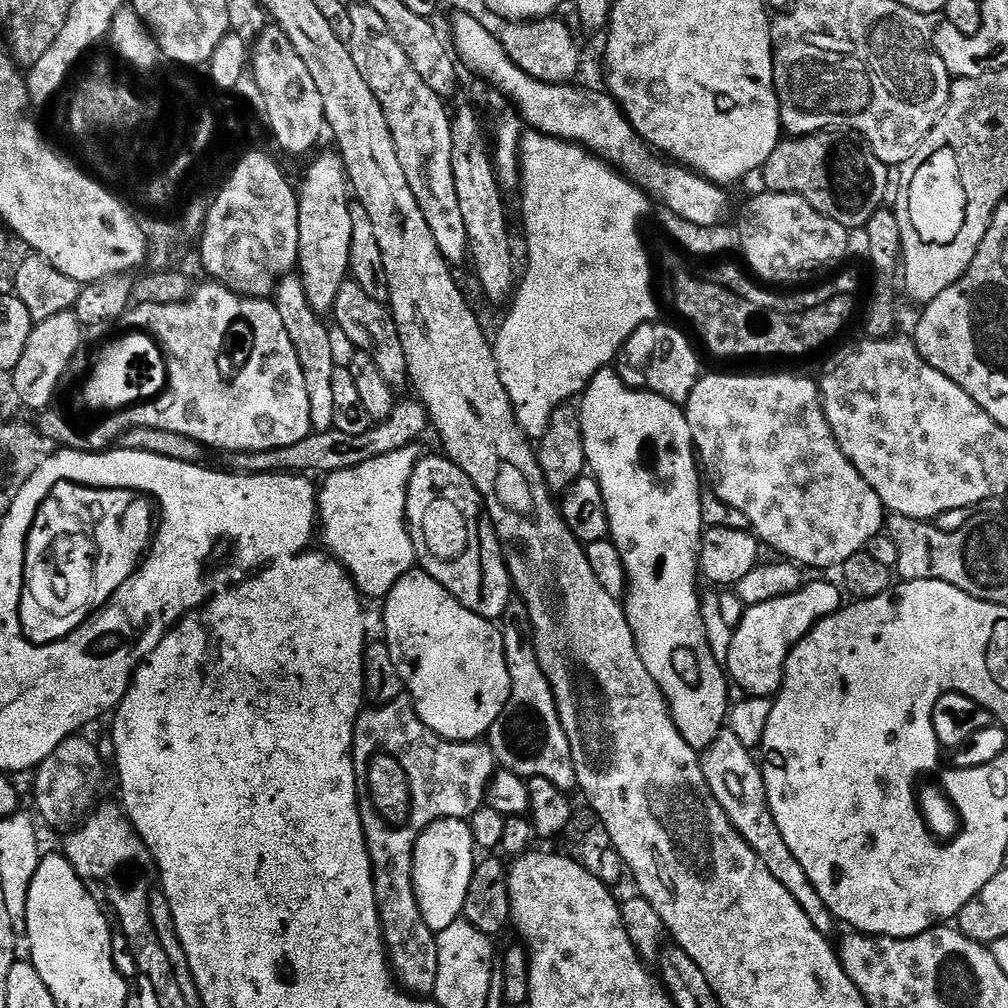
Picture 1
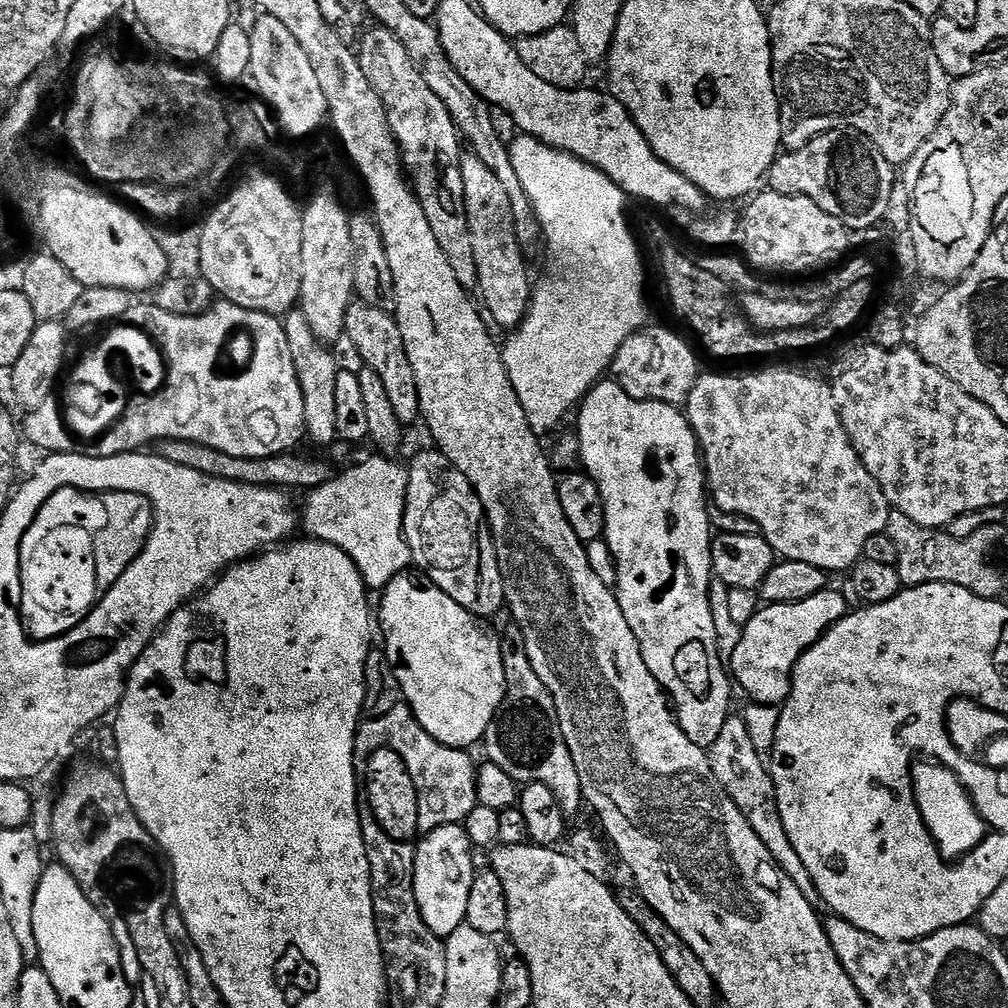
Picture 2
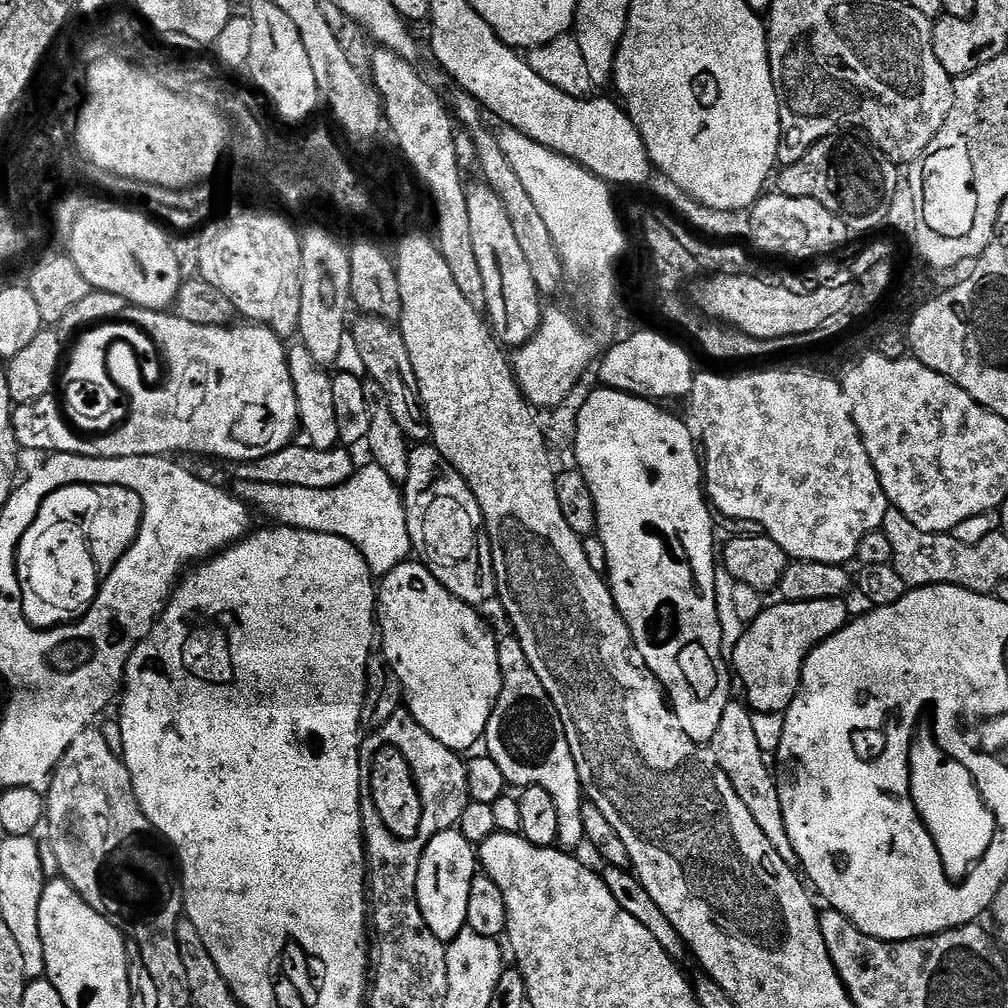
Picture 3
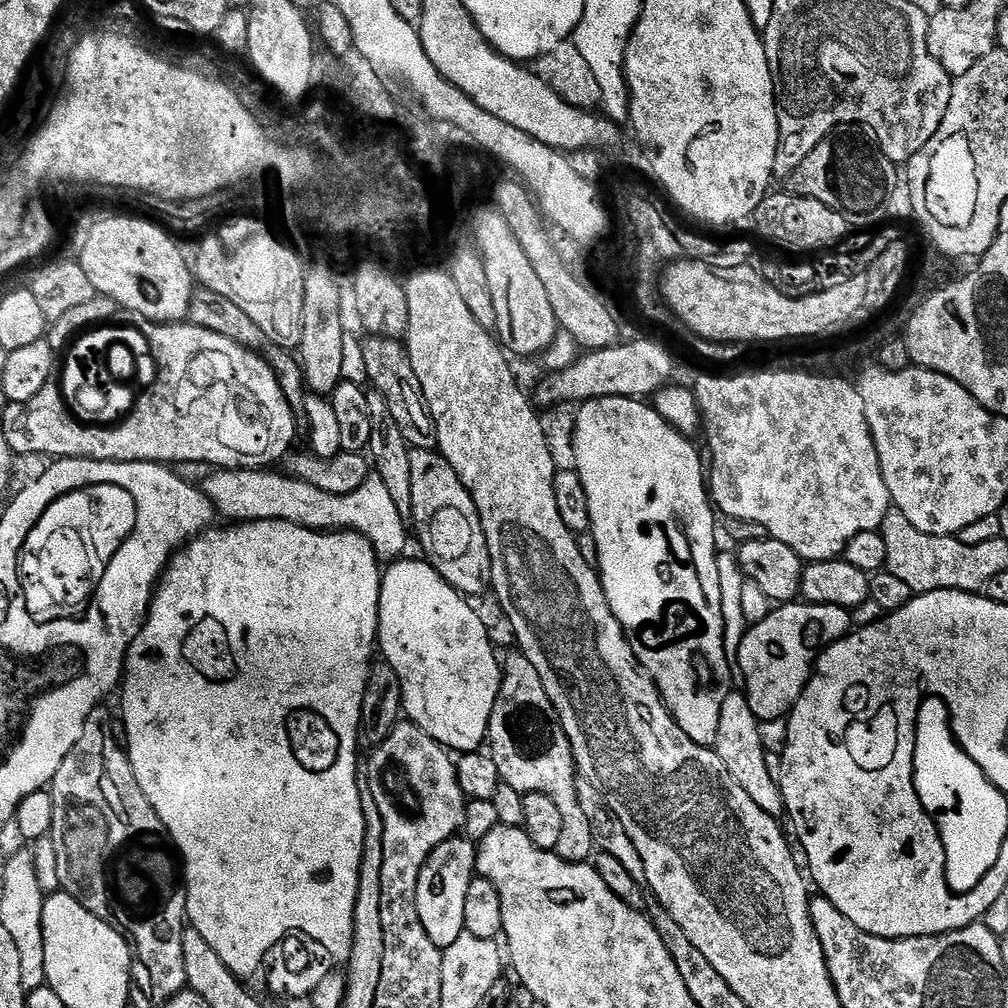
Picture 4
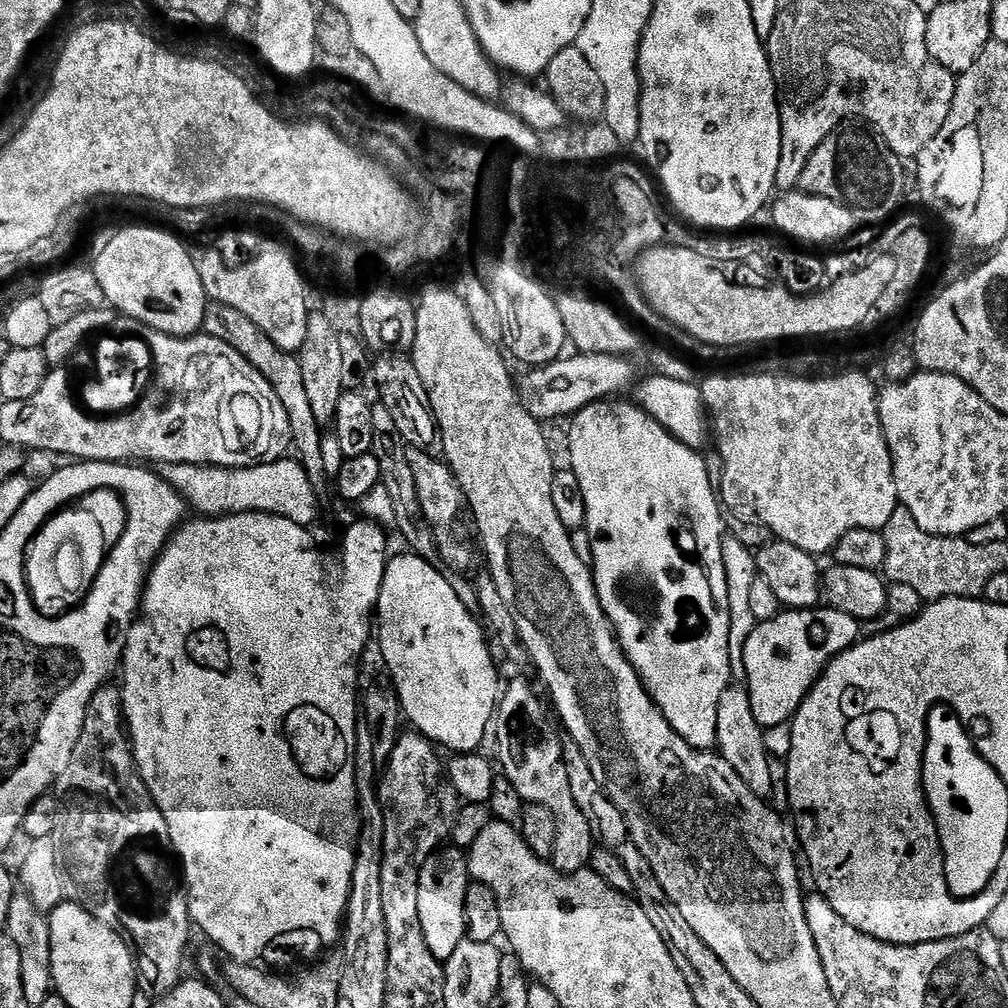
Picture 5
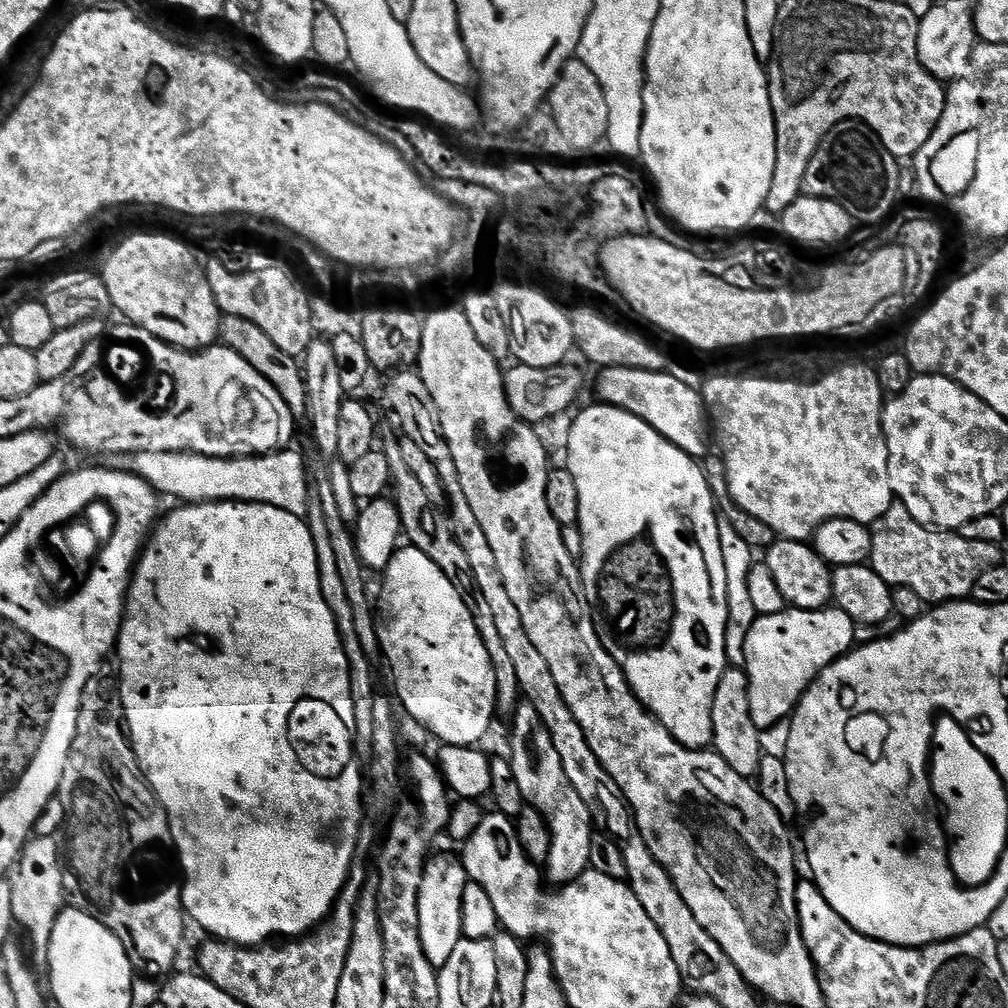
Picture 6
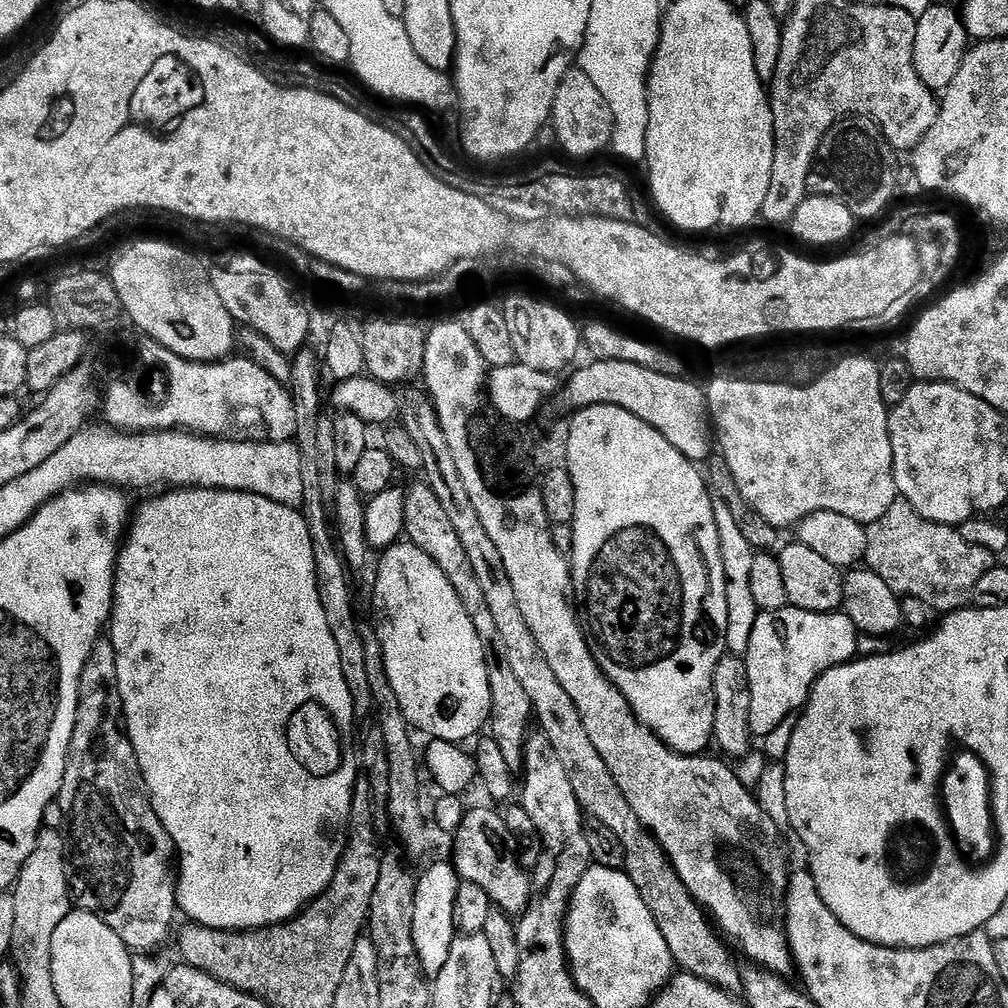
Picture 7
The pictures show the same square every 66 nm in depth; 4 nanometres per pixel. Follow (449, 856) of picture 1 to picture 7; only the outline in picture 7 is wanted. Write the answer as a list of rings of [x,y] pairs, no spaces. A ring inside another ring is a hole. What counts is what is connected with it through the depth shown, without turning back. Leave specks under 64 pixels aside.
[[[432,862],[416,880],[416,897],[412,899],[412,929],[414,930],[414,946],[418,950],[420,965],[425,977],[435,978],[446,966],[450,958],[452,944],[458,935],[454,926],[454,898],[458,894],[458,886],[462,883],[451,863]]]

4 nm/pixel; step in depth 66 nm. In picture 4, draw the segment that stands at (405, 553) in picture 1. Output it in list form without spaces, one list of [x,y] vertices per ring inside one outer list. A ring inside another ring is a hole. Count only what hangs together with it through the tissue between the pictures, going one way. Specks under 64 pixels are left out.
[[[216,470],[202,484],[202,490],[210,498],[212,507],[228,522],[281,520],[317,530],[354,530],[369,540],[381,561],[392,562],[405,555],[408,536],[410,540],[406,517],[398,514],[398,506],[394,506],[380,476],[372,474],[358,491],[339,496],[318,490],[318,487],[283,471],[272,471],[276,470]]]

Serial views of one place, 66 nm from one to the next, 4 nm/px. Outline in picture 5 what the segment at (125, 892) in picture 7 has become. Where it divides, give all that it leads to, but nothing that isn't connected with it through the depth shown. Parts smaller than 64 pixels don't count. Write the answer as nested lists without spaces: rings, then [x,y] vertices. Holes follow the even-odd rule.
[[[112,687],[99,688],[94,694],[72,751],[70,770],[61,772],[54,785],[58,810],[51,837],[63,875],[71,891],[72,888],[76,891],[75,903],[126,941],[134,957],[139,987],[149,988],[153,997],[159,998],[172,991],[182,979],[180,971],[184,968],[190,929],[188,901],[182,891],[178,857],[172,847],[166,818],[152,801],[126,739],[121,689]]]

